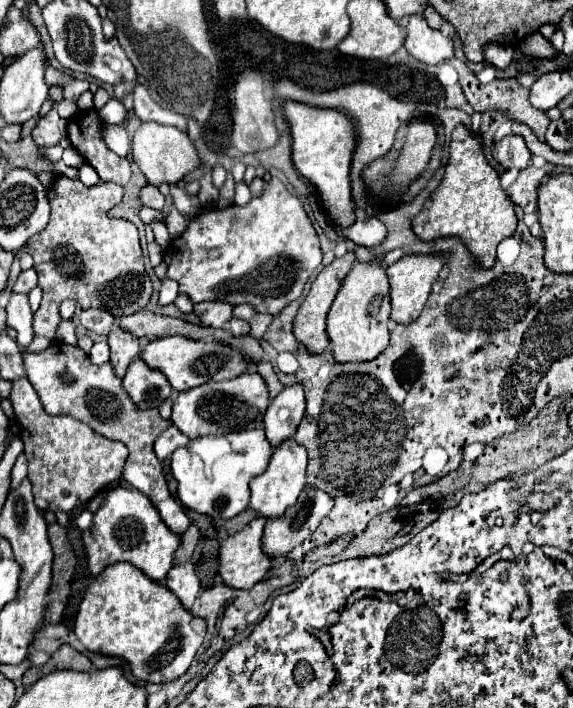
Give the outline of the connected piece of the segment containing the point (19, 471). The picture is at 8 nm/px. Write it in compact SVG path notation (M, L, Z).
M21 452L11 472L11 488L17 488L25 476L27 476L27 458L25 458L25 452Z

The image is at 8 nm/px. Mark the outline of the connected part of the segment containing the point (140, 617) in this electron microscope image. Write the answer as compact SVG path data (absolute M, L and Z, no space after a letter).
M111 564L99 576L95 576L85 590L73 630L87 650L125 658L131 664L133 676L137 680L171 682L187 672L197 648L205 638L207 620L193 616L187 608L183 608L183 604L179 604L179 598L171 590L167 590L165 584L147 580L147 576L143 576L133 564Z

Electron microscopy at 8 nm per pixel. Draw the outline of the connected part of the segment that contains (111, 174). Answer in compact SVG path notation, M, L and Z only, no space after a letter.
M79 110L69 120L69 140L73 148L97 170L101 180L125 186L131 176L129 160L115 156L101 142L101 118L97 110Z

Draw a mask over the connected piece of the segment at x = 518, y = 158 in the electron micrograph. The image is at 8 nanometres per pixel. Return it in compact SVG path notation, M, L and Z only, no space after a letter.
M505 136L503 140L495 142L493 156L503 168L515 168L515 170L525 170L531 160L531 152L521 136Z

